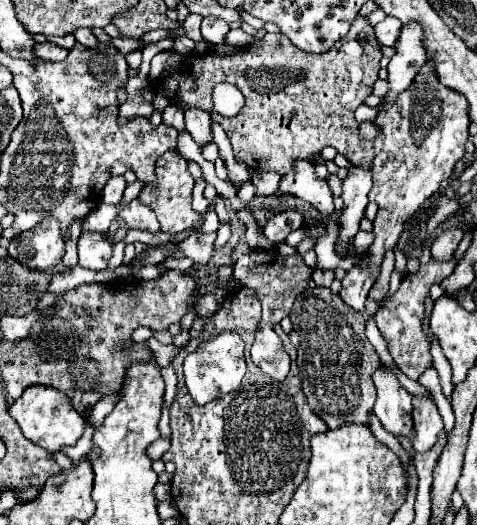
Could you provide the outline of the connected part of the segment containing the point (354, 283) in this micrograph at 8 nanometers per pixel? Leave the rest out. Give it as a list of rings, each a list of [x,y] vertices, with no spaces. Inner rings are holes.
[[[348,271],[344,281],[342,281],[342,291],[340,297],[356,311],[364,311],[364,303],[368,297],[368,291],[372,287],[372,283],[376,281],[376,277],[372,277],[372,273],[362,273],[362,271]]]

